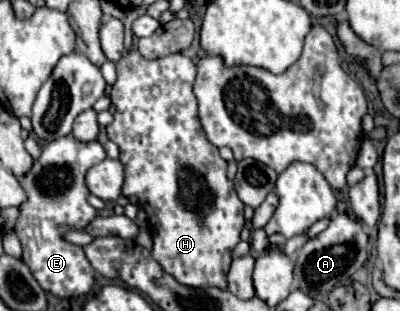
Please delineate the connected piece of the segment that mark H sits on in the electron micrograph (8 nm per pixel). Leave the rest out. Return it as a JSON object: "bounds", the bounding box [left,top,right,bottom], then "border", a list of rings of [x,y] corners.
{"bounds":[106,50,244,288],"border":[[[130,50],[126,56],[122,56],[116,62],[116,72],[118,72],[118,78],[116,78],[116,82],[112,86],[112,92],[110,92],[110,98],[112,98],[112,104],[114,104],[116,112],[114,112],[114,122],[110,126],[106,126],[106,134],[112,142],[118,144],[120,162],[126,168],[126,180],[124,180],[122,194],[124,196],[136,196],[140,208],[148,214],[150,234],[152,234],[152,240],[154,240],[152,258],[156,262],[160,262],[160,266],[168,274],[172,274],[176,280],[180,280],[180,284],[188,284],[188,286],[194,286],[194,288],[208,288],[208,284],[218,286],[218,288],[226,288],[226,272],[228,272],[228,264],[232,262],[232,248],[240,242],[240,230],[244,226],[244,204],[238,198],[238,194],[234,190],[234,184],[226,178],[226,162],[222,160],[218,148],[208,142],[208,138],[204,136],[204,130],[200,126],[198,100],[192,92],[192,84],[194,84],[194,78],[196,78],[196,64],[190,58],[186,58],[184,54],[168,54],[164,58],[146,60],[144,56],[140,56],[138,50]]]}

